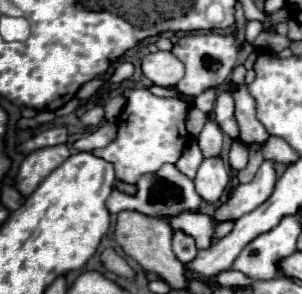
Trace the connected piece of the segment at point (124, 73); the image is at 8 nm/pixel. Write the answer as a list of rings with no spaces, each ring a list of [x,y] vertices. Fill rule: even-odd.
[[[124,62],[124,64],[120,64],[120,66],[114,70],[114,74],[110,76],[110,82],[120,84],[120,82],[128,80],[128,78],[132,76],[132,72],[134,72],[134,66],[132,66],[130,62]]]

